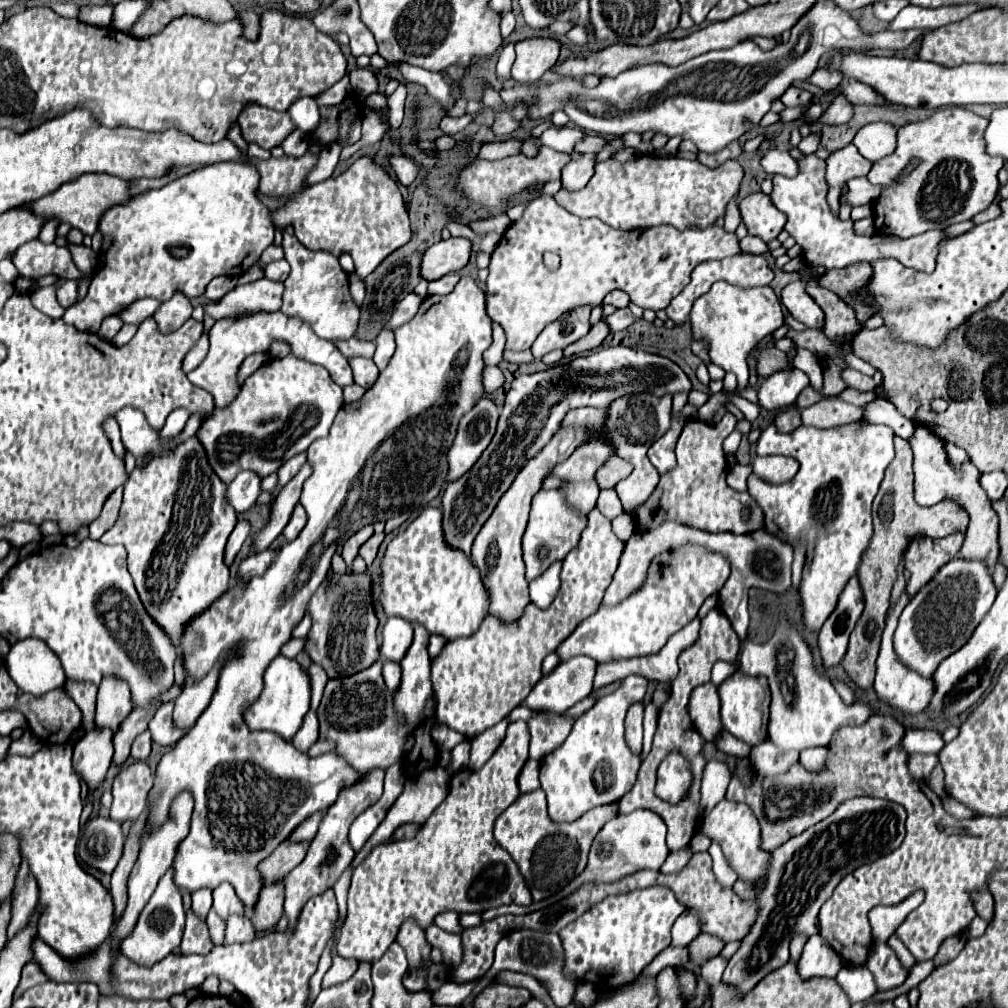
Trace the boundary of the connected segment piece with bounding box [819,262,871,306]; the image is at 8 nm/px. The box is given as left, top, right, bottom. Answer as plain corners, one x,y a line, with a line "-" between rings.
855,262
845,268
827,270
819,278
819,284
833,290
835,294
839,294
849,306
857,306
857,300
853,300
851,296
845,296
845,292
853,292
853,290
861,288
861,284
865,284
865,280
869,280
869,272
871,272
871,266
867,262

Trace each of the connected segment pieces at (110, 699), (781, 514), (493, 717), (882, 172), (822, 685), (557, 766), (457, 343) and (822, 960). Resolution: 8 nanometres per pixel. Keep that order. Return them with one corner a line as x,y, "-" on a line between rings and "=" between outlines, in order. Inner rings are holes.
103,680
97,694
97,716
95,726
99,730
109,728
117,732
123,720
131,714
131,696
129,688
121,680
=
853,422
835,428
815,428
815,426
799,426
789,434
779,432
773,424
767,426
755,446
757,454
789,454
799,462
799,472
793,480
785,484
767,484
754,473
747,482
748,492
757,500
765,514
765,530
775,534
777,538
789,544
803,544
805,546
805,566
803,578
799,584
799,596
803,594
803,624
811,632
819,632
823,622
835,610
839,594
843,592
847,580
857,574
861,564
861,556
865,554
871,536
873,536
873,522
871,522
871,504
883,480
883,472
889,460
895,458
893,448
893,432
889,426
875,426
871,422
=
593,508
587,514
587,526
581,532
577,548
573,548
565,560
561,570
561,592
553,600
553,604
547,610
537,608
533,602
527,604
521,618
513,620
513,624
504,624
493,615
487,615
481,623
481,628
467,638
457,638
443,646
441,654
431,660
431,682
433,682
433,694
435,694
435,712
429,716
423,724
419,724
413,732
415,744
405,756
405,768
409,768
407,776
415,778
421,772
437,766
439,748
431,736
433,728
439,724
445,724
465,736
475,736
483,732
485,728
491,728
497,724
503,716
507,716
515,706
521,704
521,700
531,692
531,684
535,684
541,678
541,662
547,654
557,650
557,644
577,628
577,624
585,618
589,618
593,612
597,612
597,598
603,598
605,588
609,586
609,580
613,578
613,572
617,570
619,558
625,550
625,542
621,542
613,530
611,520
607,520
597,508
=
945,108
927,120
901,126
897,130
895,152
877,160
867,174
869,182
889,186
889,190
885,190
875,202
877,232
909,238
969,220
977,212
985,210
997,196
997,172
1003,168
1001,158
985,152
985,128
987,120
965,108
-
915,156
921,158
921,164
909,172
909,176
899,178
901,168
905,168
905,164
=
779,624
775,634
763,642
745,642
739,658
739,668
745,674
767,674
771,680
771,718
769,718
769,740
779,750
807,750
815,746
829,746
833,734
845,726
859,726
873,714
869,706
853,704
847,706
833,684
815,672
813,656
801,634
791,624
=
631,674
621,688
599,698
593,708
581,714
565,742
541,760
541,788
547,794
549,816
553,822
573,822
593,806
617,802
633,788
641,758
631,754
623,738
623,720
629,704
643,700
647,680
=
463,276
451,294
435,296
433,302
431,296
427,296
413,320
395,330
395,342
397,350
387,368
381,370
377,382
361,400
343,404
329,436
315,440
307,450
309,464
313,468
313,474
305,480
301,492
301,504
309,518
307,526
295,540
287,542
279,550
275,562
263,576
253,576
249,582
235,580
235,584
205,612
197,614
181,634
181,660
189,680
197,682
203,672
209,672
221,662
219,680
215,694
205,712
197,718
195,728
191,728
157,766
155,784
147,798
147,822
141,840
165,824
165,818
169,818
169,806
181,792
189,792
193,796
195,808
191,816
191,830
181,840
173,860
175,884
189,892
201,888
213,890
221,882
229,882
239,900
251,908
263,886
257,864
267,858
285,840
285,836
305,820
305,816
331,806
337,800
341,786
361,778
361,774
353,772
345,760
333,752
311,758
275,732
251,730
245,724
243,714
263,690
263,674
269,660
273,660
273,656
281,652
281,646
291,640
293,628
301,622
309,598
325,580
339,542
353,536
367,524
387,522
395,514
413,512
441,494
449,474
447,450
457,436
459,420
483,396
483,352
493,342
491,316
485,308
485,292
473,278
=
815,934
807,940
803,954
797,962
799,974
803,978
813,978
813,976
835,978
841,966
843,966
841,956
837,956
837,952
823,940
821,934

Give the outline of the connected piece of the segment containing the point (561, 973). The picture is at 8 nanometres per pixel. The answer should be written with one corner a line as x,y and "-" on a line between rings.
513,930
495,948
495,962
493,962
493,976
499,970
517,970
531,974
533,978
543,980
549,990
555,1006
567,1006
573,1002
577,980
573,976
567,976
565,970
565,954
563,954
563,942
559,934
553,932
535,932
535,930

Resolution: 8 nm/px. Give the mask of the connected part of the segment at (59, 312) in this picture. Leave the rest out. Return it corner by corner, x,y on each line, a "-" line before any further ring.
59,279
57,284
47,286
47,288
39,288
37,292
33,292
33,294
31,294
33,306
35,306
37,310
41,310
43,314
49,314
49,316
53,316
53,318
61,318
65,310
59,306
55,292
57,292
57,286
63,284
65,281
67,280

